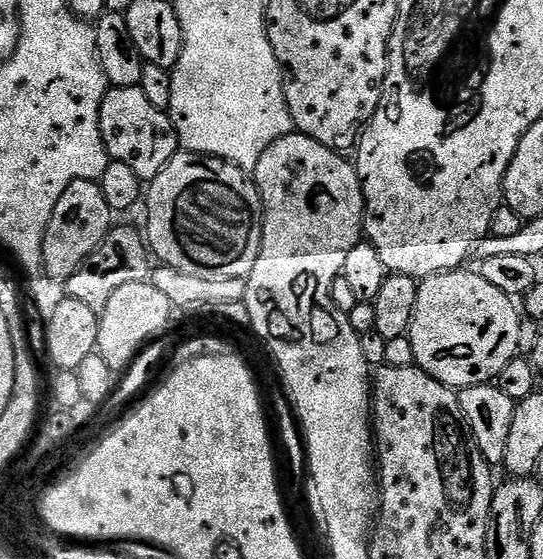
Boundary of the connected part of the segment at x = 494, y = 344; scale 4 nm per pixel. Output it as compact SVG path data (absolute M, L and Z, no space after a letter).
M468 269L446 270L420 282L414 320L406 335L414 344L416 365L453 388L483 386L499 379L502 368L521 353L522 314L517 303L482 280L475 269Z

